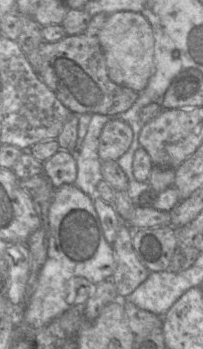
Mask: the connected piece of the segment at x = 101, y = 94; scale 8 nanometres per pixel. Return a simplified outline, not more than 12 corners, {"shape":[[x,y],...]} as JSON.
{"shape":[[96,35],[39,47],[40,78],[76,114],[127,111]]}

